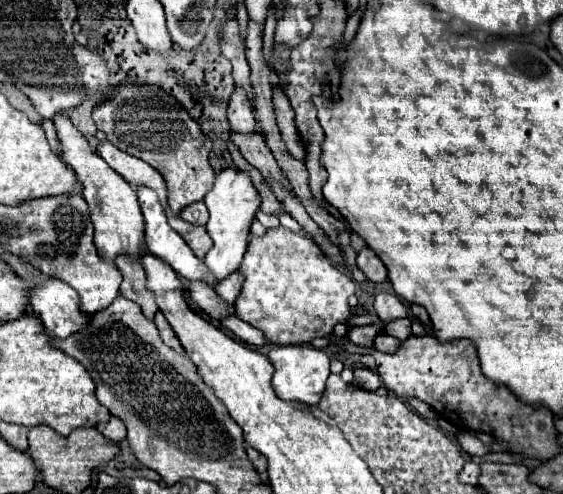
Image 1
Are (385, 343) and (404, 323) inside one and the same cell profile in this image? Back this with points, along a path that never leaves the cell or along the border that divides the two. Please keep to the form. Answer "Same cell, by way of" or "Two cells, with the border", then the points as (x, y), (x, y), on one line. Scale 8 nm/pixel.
Two cells, with the border (384, 333), (390, 334), (391, 336), (394, 336), (396, 339), (402, 341)

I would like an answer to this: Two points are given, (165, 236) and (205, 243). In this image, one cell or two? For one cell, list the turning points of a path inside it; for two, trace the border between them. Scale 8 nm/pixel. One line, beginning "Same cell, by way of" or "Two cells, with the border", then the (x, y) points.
Two cells, with the border (169, 214), (168, 223), (171, 225), (171, 228), (189, 245), (193, 254), (197, 258), (202, 259)

